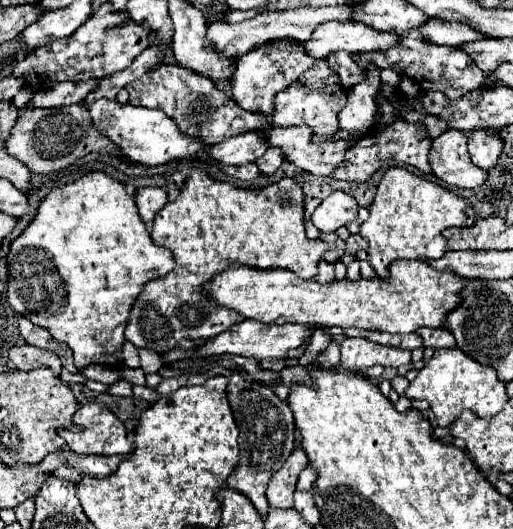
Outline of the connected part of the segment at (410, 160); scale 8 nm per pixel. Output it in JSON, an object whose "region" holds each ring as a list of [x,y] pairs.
{"region":[[[399,119],[391,125],[387,125],[387,129],[381,129],[379,133],[381,135],[373,135],[373,141],[363,139],[363,141],[357,141],[353,147],[349,147],[347,153],[345,153],[343,163],[335,169],[333,177],[335,179],[349,179],[349,181],[367,181],[377,169],[387,169],[395,163],[413,165],[423,173],[431,171],[431,165],[429,165],[427,157],[429,157],[429,149],[431,149],[433,139],[427,139],[423,125]]]}

